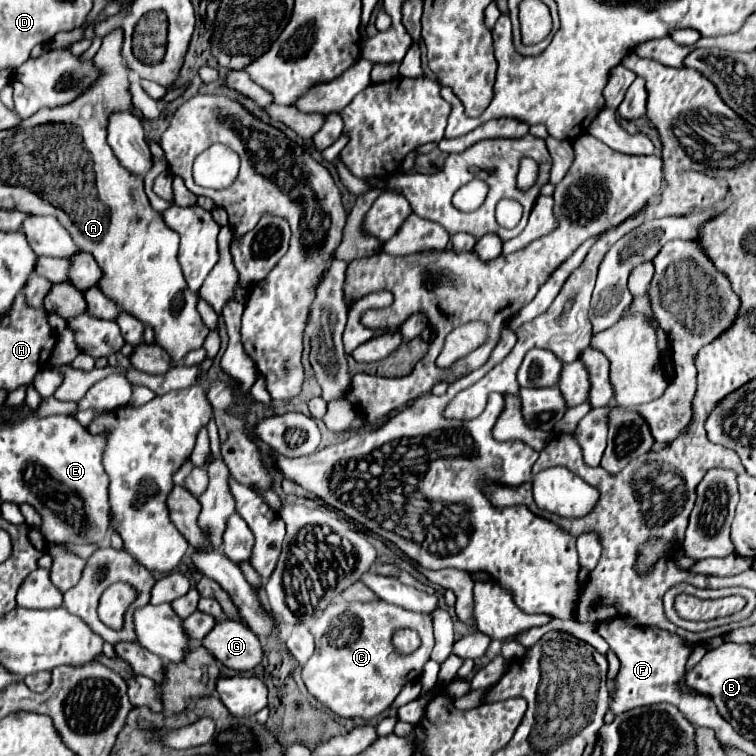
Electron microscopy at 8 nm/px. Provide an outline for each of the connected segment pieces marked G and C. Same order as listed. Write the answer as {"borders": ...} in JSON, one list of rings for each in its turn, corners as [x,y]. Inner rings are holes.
{"borders":[[[[241,621],[217,623],[201,643],[217,661],[235,671],[251,671],[261,663],[263,649],[257,635]]],[[[375,599],[371,603],[353,603],[353,601],[351,603],[347,603],[347,601],[333,603],[313,621],[311,633],[315,637],[315,653],[301,671],[303,681],[309,689],[309,693],[317,701],[321,701],[325,707],[329,707],[333,713],[337,713],[339,717],[345,717],[345,719],[369,721],[369,719],[377,717],[379,713],[383,713],[385,709],[389,709],[389,705],[395,701],[395,697],[401,693],[401,689],[407,683],[419,681],[423,665],[429,661],[429,653],[433,649],[433,623],[427,615],[413,613],[403,607],[391,605],[387,601],[379,601],[379,599]],[[399,627],[411,627],[411,629],[419,631],[419,637],[421,637],[421,647],[407,657],[397,655],[391,645],[391,633]]]]}

